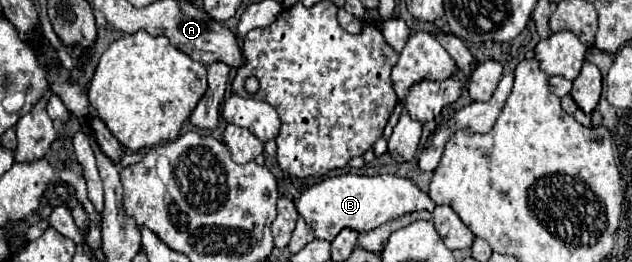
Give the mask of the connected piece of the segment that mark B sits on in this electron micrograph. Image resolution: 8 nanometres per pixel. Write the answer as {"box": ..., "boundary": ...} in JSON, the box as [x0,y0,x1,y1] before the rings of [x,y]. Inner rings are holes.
{"box":[297,174,435,242],"boundary":[[[341,174],[321,180],[319,184],[309,186],[297,204],[297,212],[301,218],[315,228],[319,240],[331,242],[343,228],[351,228],[357,232],[369,232],[393,218],[403,214],[435,208],[433,200],[417,188],[417,184],[409,178],[399,178],[393,174],[381,176],[357,176],[357,174]]]}

